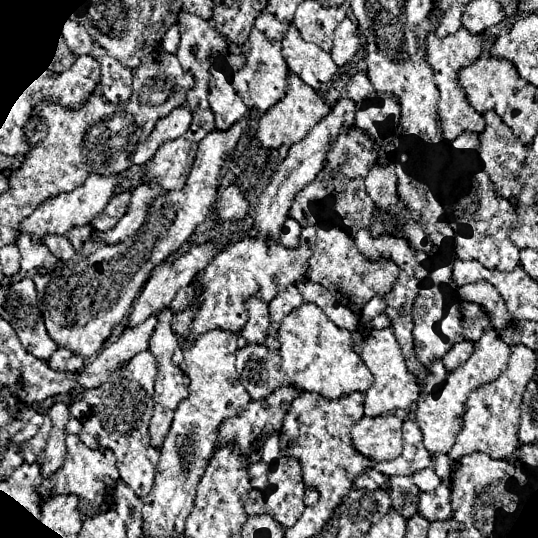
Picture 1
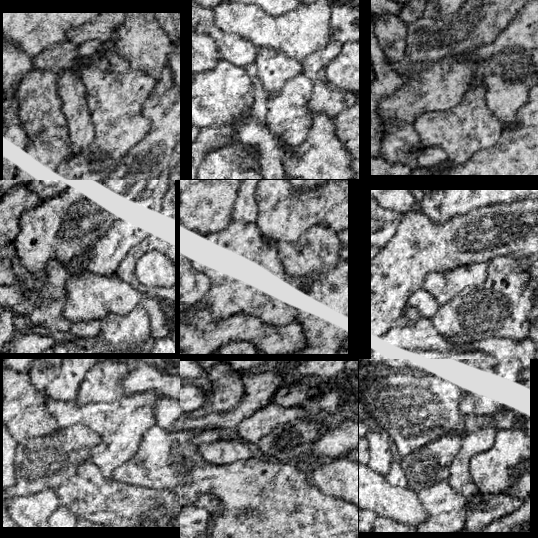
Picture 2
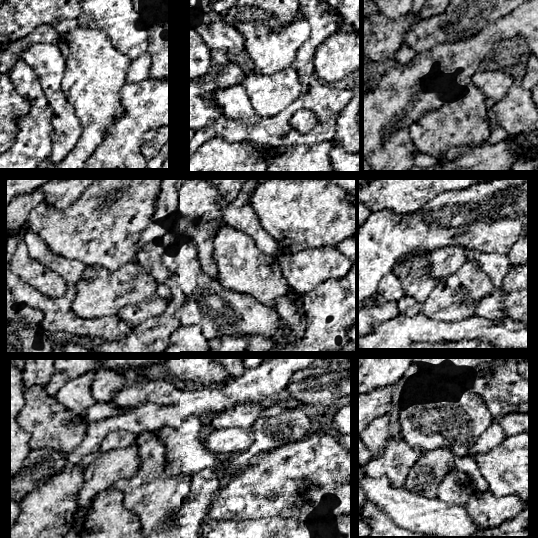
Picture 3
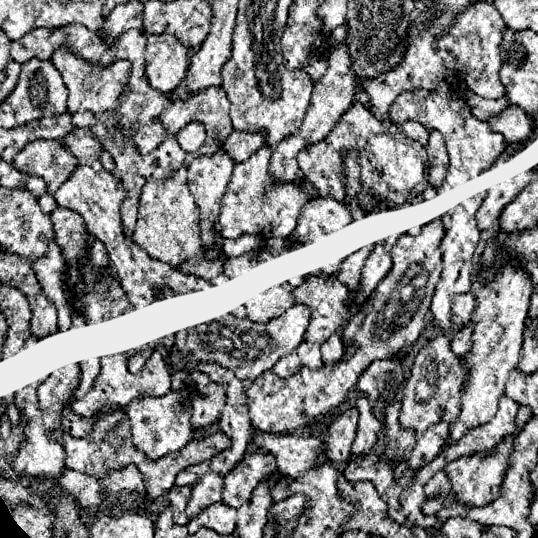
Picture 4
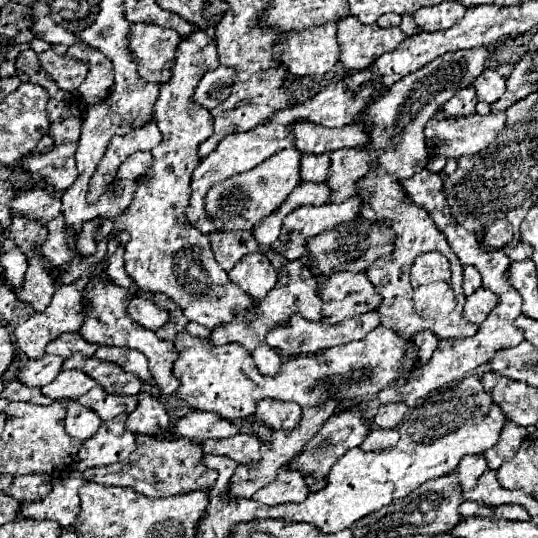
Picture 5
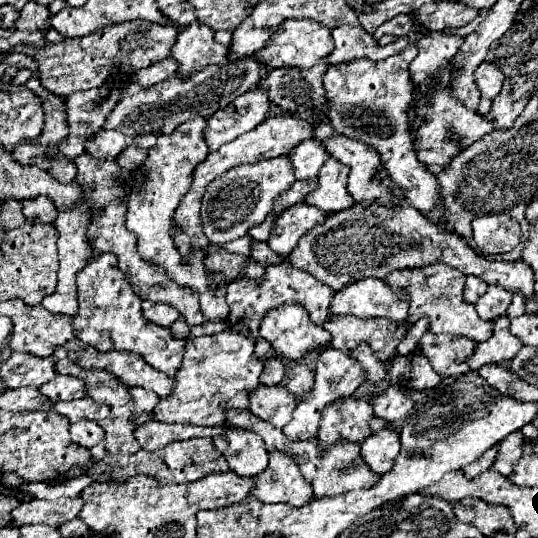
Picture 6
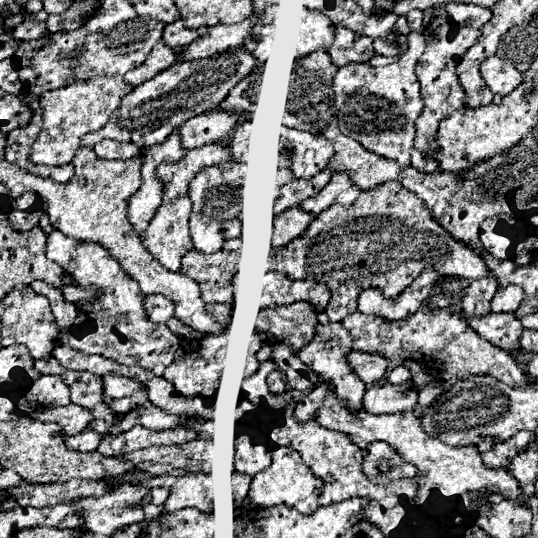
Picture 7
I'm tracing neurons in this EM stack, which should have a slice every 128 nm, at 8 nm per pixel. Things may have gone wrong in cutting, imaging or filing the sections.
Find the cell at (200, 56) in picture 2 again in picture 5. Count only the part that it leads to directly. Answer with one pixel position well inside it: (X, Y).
(156, 48)

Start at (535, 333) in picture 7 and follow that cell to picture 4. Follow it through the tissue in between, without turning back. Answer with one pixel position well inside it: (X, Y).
(513, 123)

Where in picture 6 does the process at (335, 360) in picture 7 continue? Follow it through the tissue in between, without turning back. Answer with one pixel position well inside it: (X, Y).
(348, 420)

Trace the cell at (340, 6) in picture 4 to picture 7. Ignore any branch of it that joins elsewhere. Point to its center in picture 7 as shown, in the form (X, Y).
(437, 73)

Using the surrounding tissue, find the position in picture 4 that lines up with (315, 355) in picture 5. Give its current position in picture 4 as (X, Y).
(362, 308)

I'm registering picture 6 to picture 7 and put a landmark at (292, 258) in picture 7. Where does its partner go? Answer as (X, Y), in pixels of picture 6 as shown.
(282, 257)

